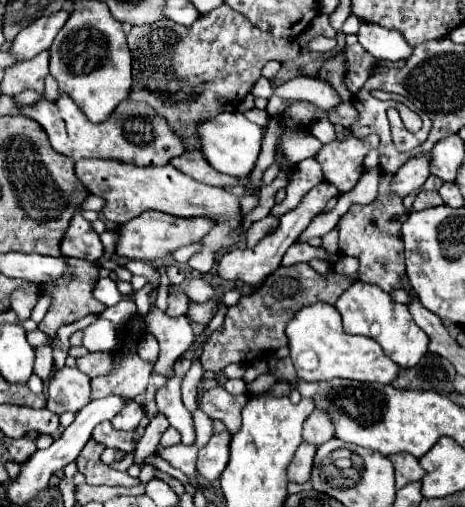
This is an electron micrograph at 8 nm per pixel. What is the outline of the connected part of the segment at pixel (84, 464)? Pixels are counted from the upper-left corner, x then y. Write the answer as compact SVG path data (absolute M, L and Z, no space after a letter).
M93 438L85 444L85 448L81 450L81 454L77 456L77 466L79 472L85 474L87 484L97 486L97 484L119 484L119 486L137 486L139 478L131 478L125 472L115 470L109 464L101 462L101 454L103 454L105 446L95 442Z

